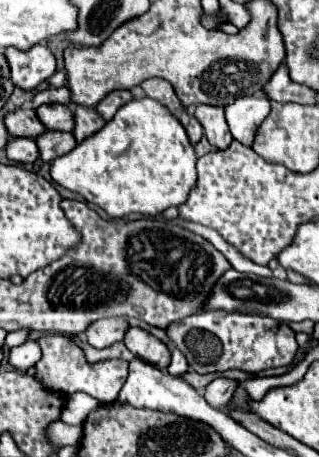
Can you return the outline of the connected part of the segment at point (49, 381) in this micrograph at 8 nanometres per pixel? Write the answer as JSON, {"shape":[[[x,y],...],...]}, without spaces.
{"shape":[[[45,334],[37,338],[37,344],[41,348],[41,358],[35,364],[35,380],[53,392],[61,394],[73,394],[73,392],[85,392],[101,402],[113,402],[125,384],[127,378],[127,362],[125,360],[101,360],[95,364],[89,364],[85,360],[83,350],[75,344],[71,336],[65,334]]]}

